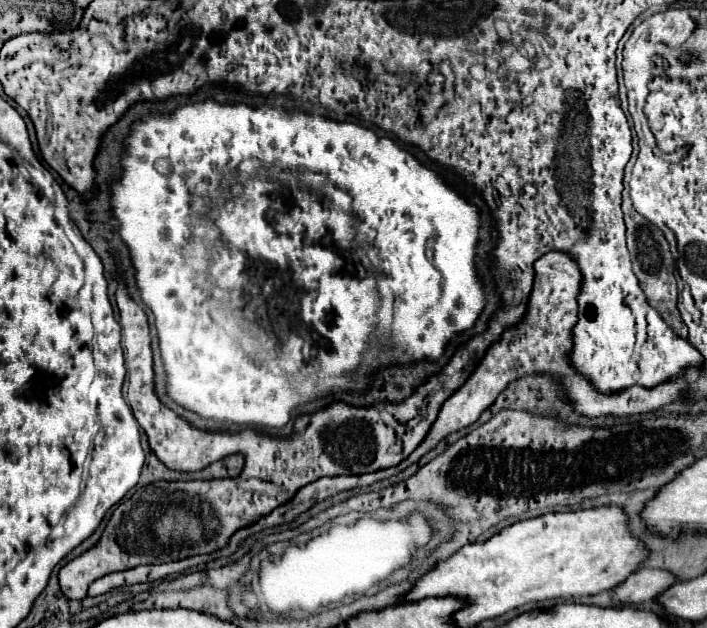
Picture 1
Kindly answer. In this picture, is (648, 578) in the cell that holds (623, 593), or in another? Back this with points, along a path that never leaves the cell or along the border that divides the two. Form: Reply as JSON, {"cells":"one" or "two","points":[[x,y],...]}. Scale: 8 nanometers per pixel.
{"cells":"one","points":[[636,587]]}

